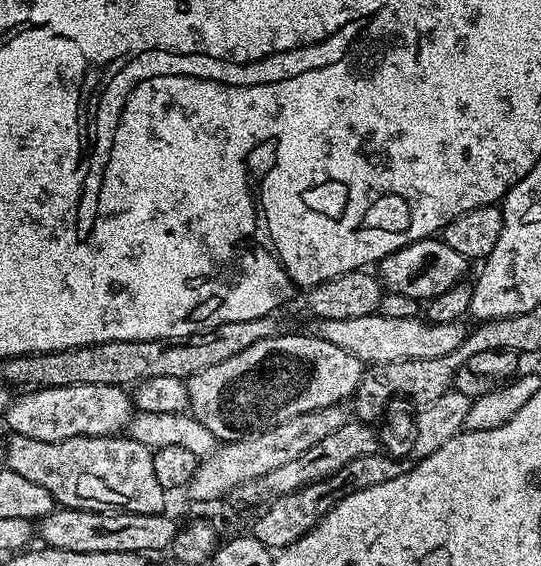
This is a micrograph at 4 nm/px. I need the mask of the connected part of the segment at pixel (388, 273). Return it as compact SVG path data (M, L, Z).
M426 237L393 251L378 262L377 276L390 292L409 295L417 302L426 303L441 295L441 291L449 291L449 287L460 284L466 278L463 276L467 273L467 265L468 258L453 251L453 247L446 245L442 239Z

